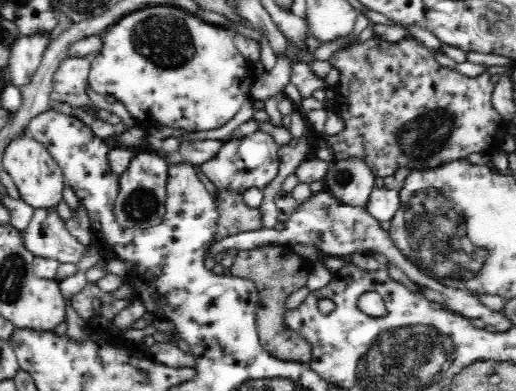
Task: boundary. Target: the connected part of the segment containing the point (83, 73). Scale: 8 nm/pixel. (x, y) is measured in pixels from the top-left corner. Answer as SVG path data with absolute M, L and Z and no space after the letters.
M69 56L60 62L54 74L54 88L50 94L52 103L67 102L74 107L90 106L90 110L105 122L120 126L121 119L117 115L94 106L93 100L87 95L91 63L91 56Z

